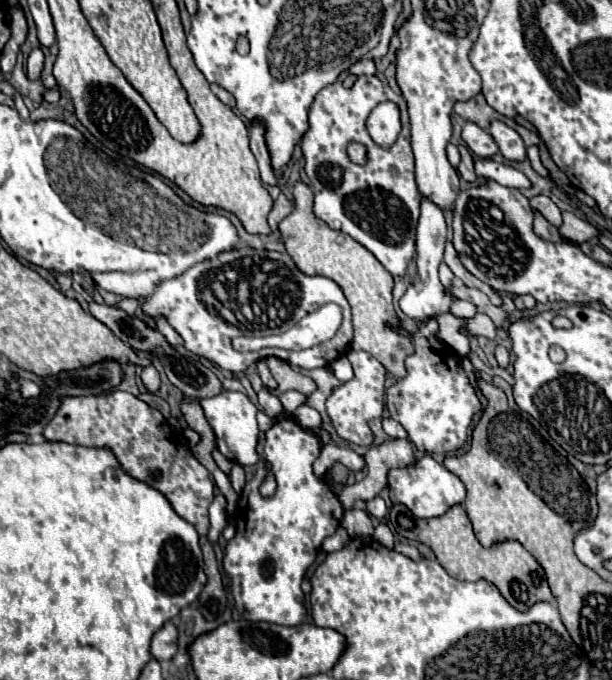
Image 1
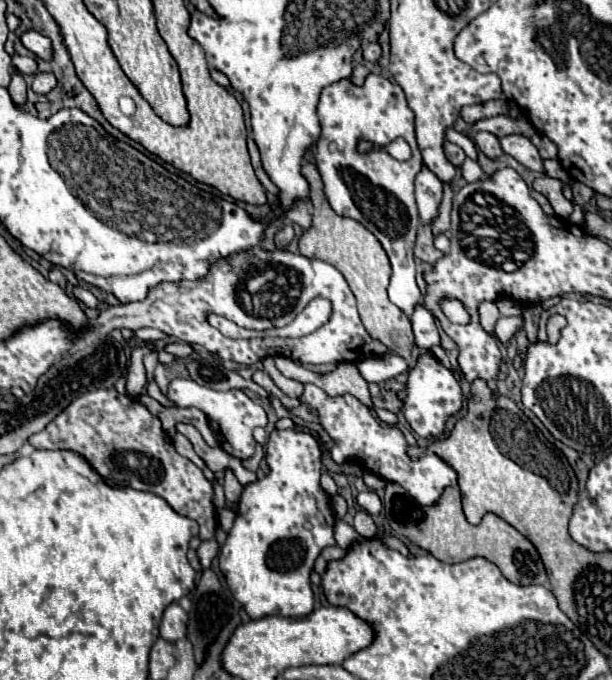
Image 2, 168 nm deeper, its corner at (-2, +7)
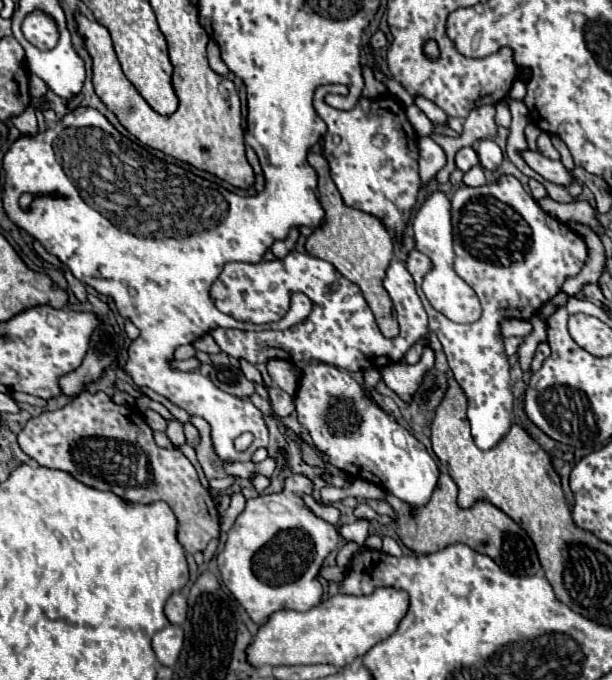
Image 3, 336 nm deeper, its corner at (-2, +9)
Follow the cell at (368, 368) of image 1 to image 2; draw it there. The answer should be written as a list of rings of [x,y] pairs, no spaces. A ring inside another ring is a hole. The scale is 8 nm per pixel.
[[[306,384],[306,390],[304,390],[300,402],[318,414],[320,424],[330,434],[330,438],[334,442],[330,456],[336,464],[350,462],[350,460],[360,462],[360,466],[364,470],[368,470],[388,482],[400,484],[422,506],[434,504],[446,486],[456,486],[456,472],[448,464],[444,464],[436,454],[424,454],[422,458],[412,460],[408,456],[408,442],[406,442],[404,434],[400,432],[400,428],[380,424],[372,416],[370,408],[362,406],[362,402],[358,402],[354,396],[342,394],[342,396],[332,398],[322,388],[318,388],[314,384]]]

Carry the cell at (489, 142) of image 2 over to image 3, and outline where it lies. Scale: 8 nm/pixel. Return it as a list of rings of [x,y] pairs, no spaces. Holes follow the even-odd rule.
[[[480,140],[478,142],[478,158],[482,168],[496,170],[502,164],[502,150],[494,140]]]

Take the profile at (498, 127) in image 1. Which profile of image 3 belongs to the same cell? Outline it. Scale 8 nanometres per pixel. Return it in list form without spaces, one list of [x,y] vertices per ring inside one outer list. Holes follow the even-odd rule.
[[[530,148],[522,150],[520,156],[524,158],[524,162],[534,170],[538,172],[542,178],[546,178],[548,182],[554,182],[554,184],[560,184],[560,186],[566,186],[570,184],[574,178],[572,174],[564,168],[564,164],[560,160],[550,160],[546,156],[542,156],[540,152],[534,152]]]

